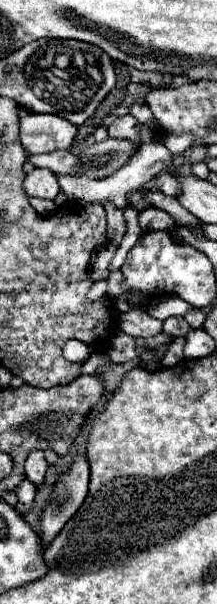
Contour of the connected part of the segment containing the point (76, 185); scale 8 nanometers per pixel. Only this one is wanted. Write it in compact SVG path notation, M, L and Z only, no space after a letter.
M141 145L141 149L131 157L131 161L121 167L115 175L105 177L105 179L81 179L75 175L57 175L59 185L63 189L63 193L71 199L75 199L79 205L89 205L89 203L105 203L111 201L117 207L127 207L127 193L129 191L137 191L143 187L143 183L151 181L155 175L169 171L169 169L179 169L183 165L183 155L175 157L169 153L169 149L165 145Z

